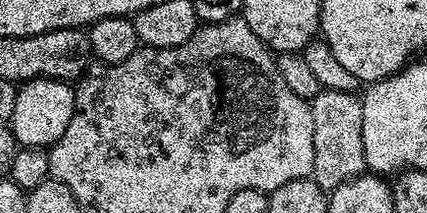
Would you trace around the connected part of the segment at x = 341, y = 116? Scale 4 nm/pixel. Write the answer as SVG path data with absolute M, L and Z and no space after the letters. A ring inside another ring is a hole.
M323 89L309 104L315 152L311 177L326 191L332 191L346 181L356 179L366 170L361 101L354 92Z

